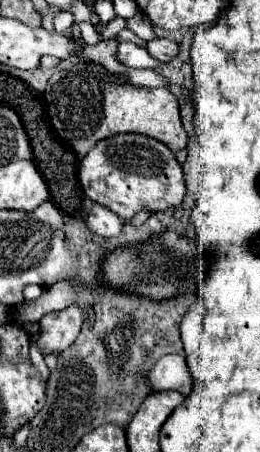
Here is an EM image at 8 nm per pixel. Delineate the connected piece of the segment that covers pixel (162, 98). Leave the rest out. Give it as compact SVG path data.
M77 62L75 66L55 72L45 88L45 110L57 138L67 142L73 152L83 158L97 140L115 134L143 134L179 152L187 146L187 134L181 126L179 102L167 88L145 88L121 84L103 66Z

